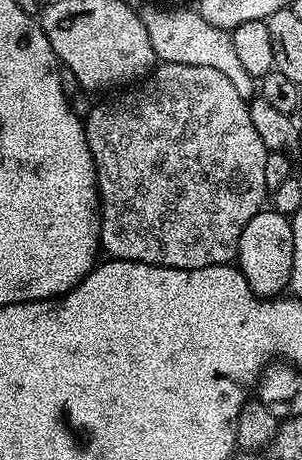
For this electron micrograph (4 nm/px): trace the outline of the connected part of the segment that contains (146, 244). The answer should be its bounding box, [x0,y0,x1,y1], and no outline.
[84,63,268,270]

